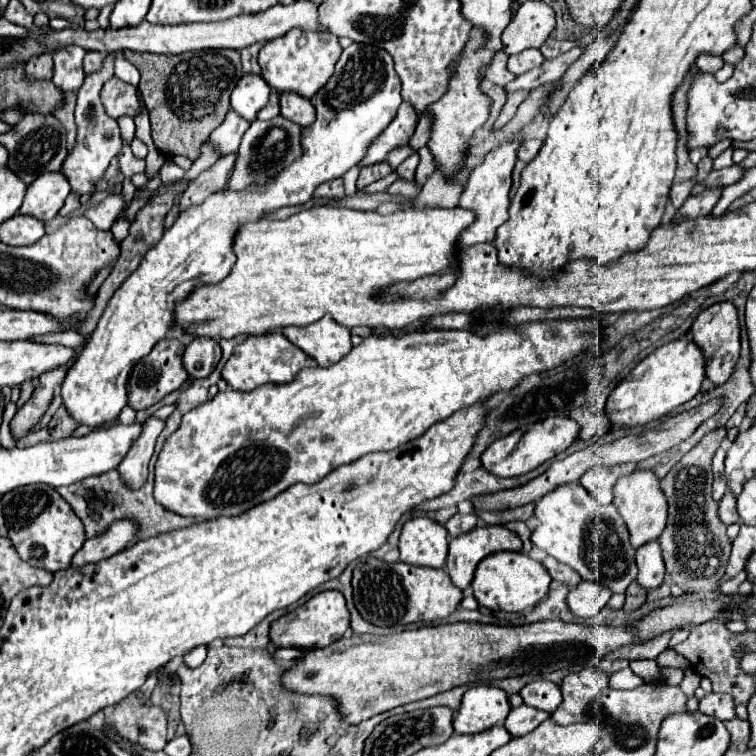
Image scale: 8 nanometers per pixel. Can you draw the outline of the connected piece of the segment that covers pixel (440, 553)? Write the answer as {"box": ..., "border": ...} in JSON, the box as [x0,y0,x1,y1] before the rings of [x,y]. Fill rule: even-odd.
{"box":[400,517,448,569],"border":[[[414,517],[404,523],[400,535],[400,561],[418,567],[442,569],[448,555],[448,539],[440,523],[428,517]]]}

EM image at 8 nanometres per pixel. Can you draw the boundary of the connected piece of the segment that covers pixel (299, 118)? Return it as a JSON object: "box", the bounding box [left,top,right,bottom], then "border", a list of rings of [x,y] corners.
{"box":[280,93,316,127],"border":[[[280,93],[280,113],[300,127],[308,127],[316,119],[312,103],[296,93]]]}

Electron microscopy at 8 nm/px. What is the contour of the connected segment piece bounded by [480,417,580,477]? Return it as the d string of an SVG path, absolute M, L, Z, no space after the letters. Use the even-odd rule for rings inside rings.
M548 417L544 427L534 427L528 431L514 431L512 435L506 435L504 439L498 439L492 443L480 457L482 467L490 471L496 477L518 477L522 473L528 473L542 465L544 461L550 461L558 453L566 451L578 437L578 423L570 417Z

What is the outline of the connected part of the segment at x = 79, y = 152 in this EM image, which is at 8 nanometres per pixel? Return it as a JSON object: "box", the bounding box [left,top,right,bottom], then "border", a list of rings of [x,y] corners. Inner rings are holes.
{"box":[62,51,122,195],"border":[[[112,51],[112,55],[106,55],[102,67],[98,71],[90,73],[90,75],[86,75],[86,79],[84,79],[80,91],[78,91],[78,101],[76,101],[78,143],[62,165],[62,171],[72,185],[72,191],[78,193],[78,195],[94,193],[94,181],[98,181],[104,175],[112,157],[116,157],[120,147],[122,147],[118,123],[106,115],[106,111],[100,103],[100,89],[114,75],[114,59],[116,59],[116,51]]]}

